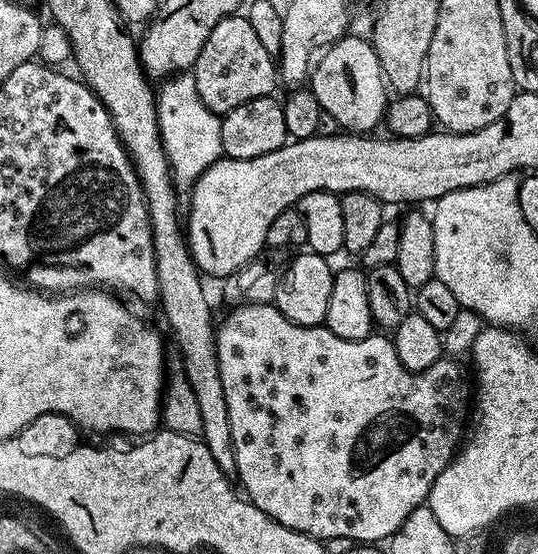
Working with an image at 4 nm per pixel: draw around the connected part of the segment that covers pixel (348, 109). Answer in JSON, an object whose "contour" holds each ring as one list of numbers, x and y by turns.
{"contour":[[345,35,334,44,328,46,319,54,314,68,310,74,310,88,312,94,325,113,334,115,337,126,349,133,368,135,373,132,376,124,383,122,386,117,386,106,390,100,389,90,386,88,384,72,378,63,378,55,374,51,371,40]]}

